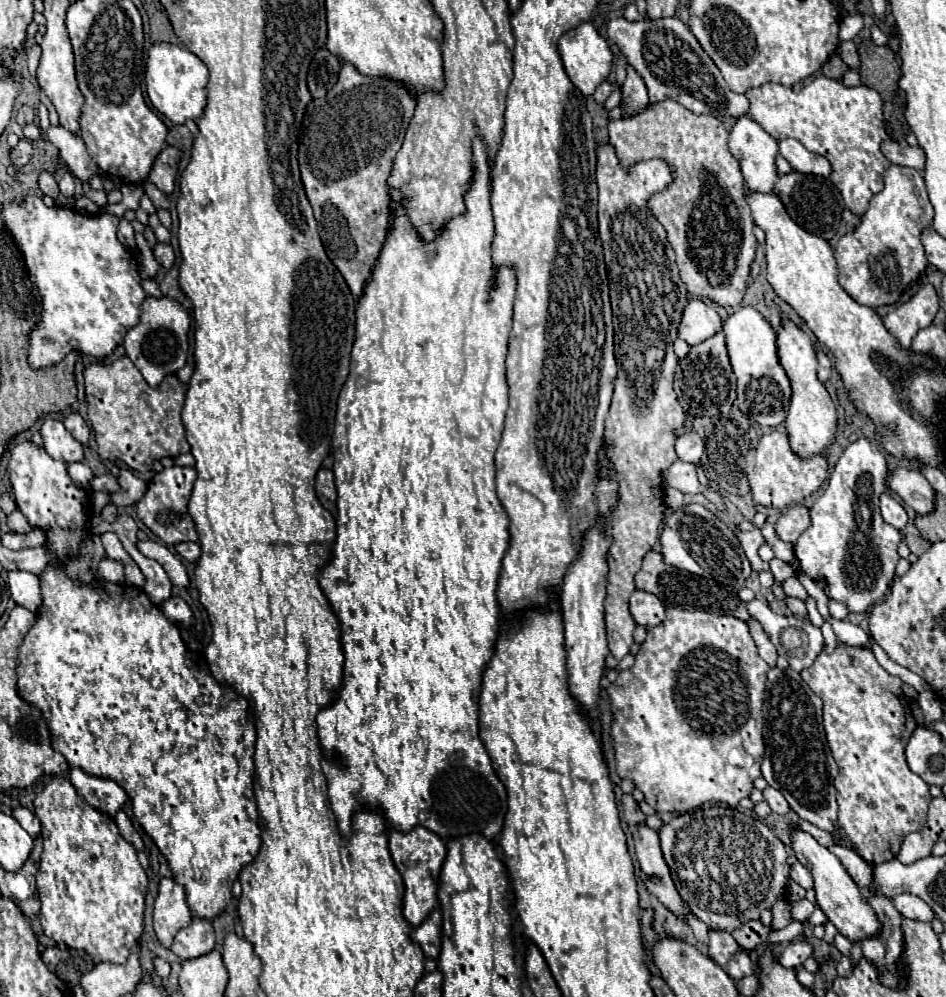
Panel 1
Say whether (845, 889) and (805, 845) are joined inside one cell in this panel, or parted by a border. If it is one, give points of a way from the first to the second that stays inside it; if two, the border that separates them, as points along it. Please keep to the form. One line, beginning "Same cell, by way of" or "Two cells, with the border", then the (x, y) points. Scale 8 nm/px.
Same cell, by way of (817, 861)

